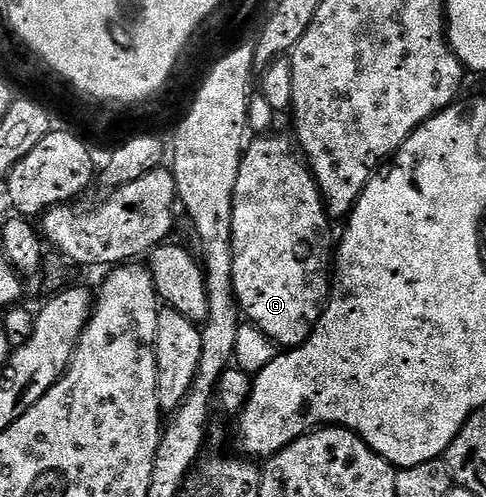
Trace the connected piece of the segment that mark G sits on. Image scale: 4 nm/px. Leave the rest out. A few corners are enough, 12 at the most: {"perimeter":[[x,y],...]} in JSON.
{"perimeter":[[292,139],[233,195],[233,295],[282,349],[315,330],[335,236]]}

